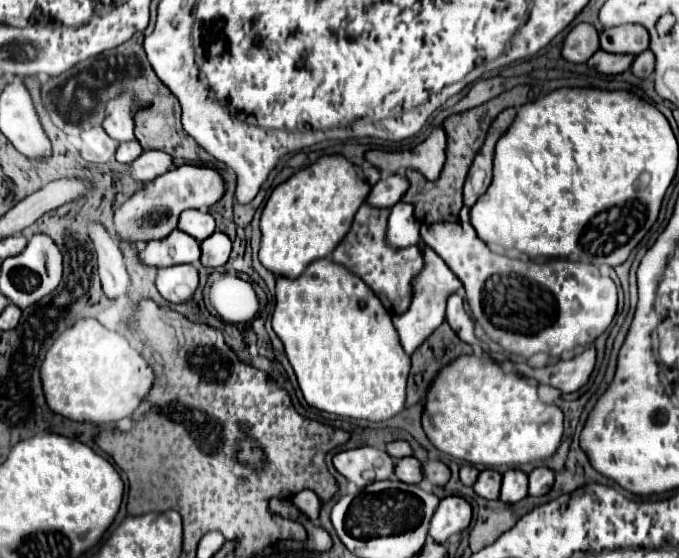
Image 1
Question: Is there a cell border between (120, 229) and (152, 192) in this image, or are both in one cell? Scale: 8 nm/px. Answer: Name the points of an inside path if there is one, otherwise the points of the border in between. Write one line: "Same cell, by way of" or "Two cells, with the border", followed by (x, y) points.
Same cell, by way of (136, 215)

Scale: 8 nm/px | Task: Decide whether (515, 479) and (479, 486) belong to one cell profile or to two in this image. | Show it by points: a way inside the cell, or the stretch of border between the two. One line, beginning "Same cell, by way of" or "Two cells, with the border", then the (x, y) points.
Two cells, with the border (499, 499), (503, 474)

